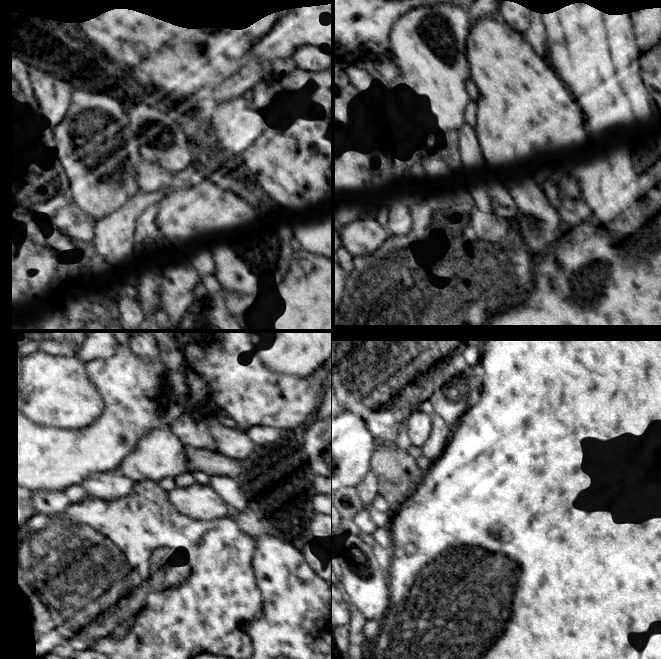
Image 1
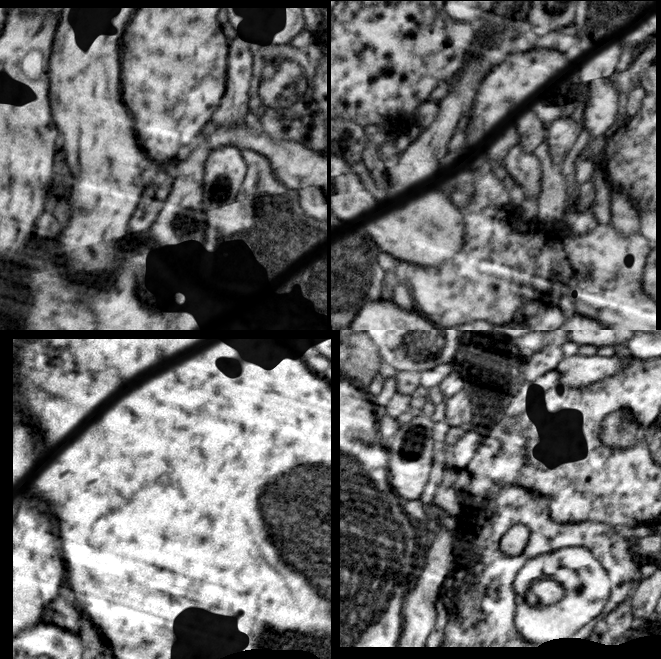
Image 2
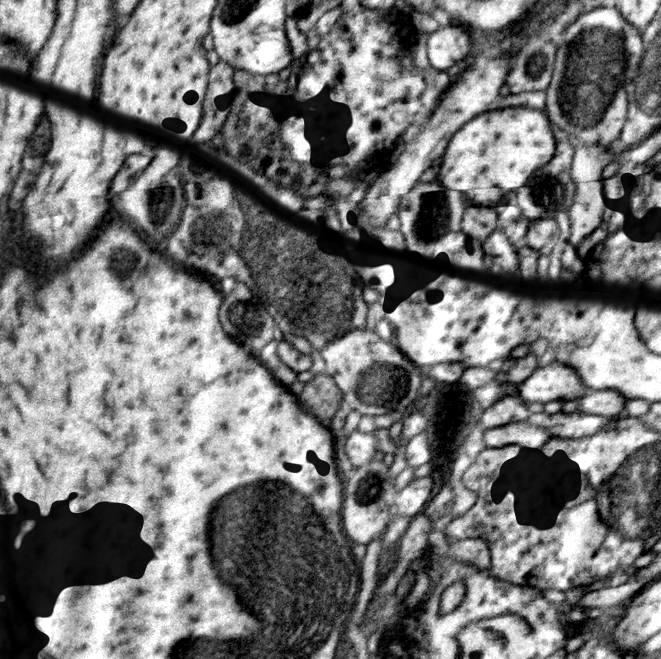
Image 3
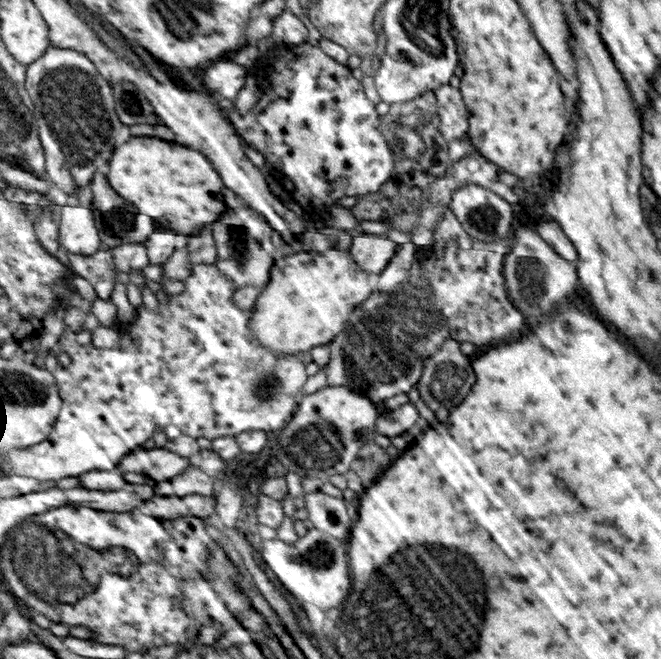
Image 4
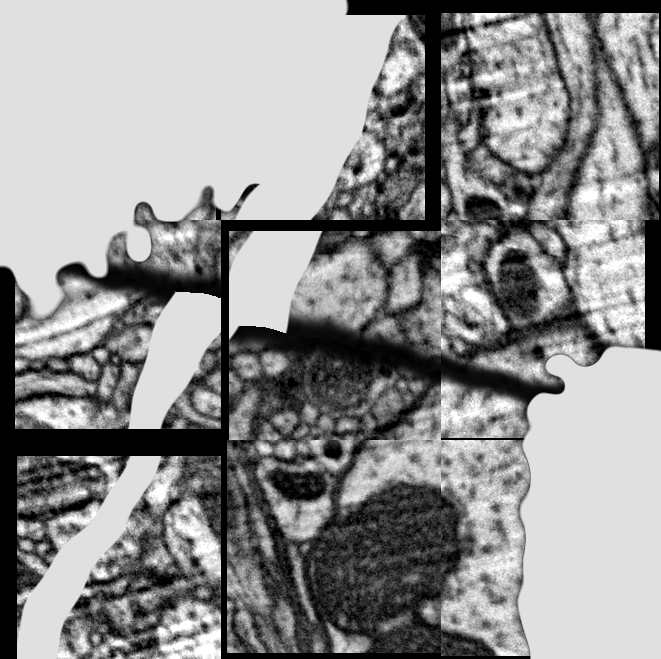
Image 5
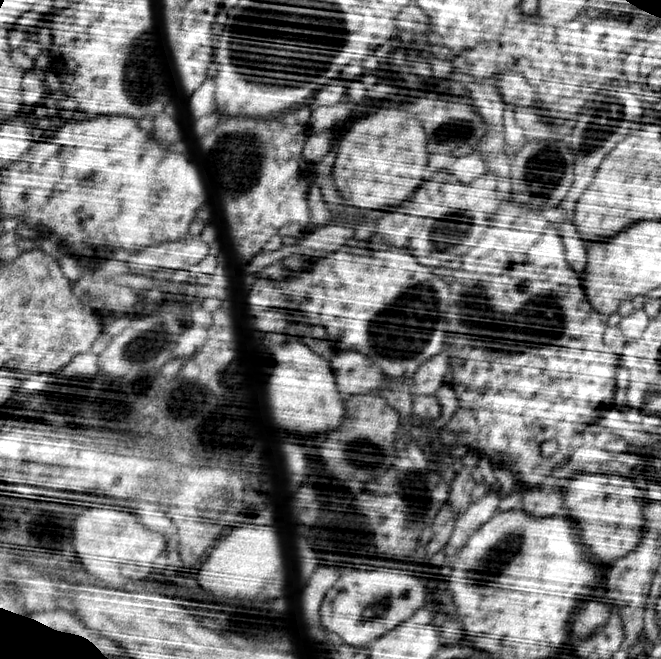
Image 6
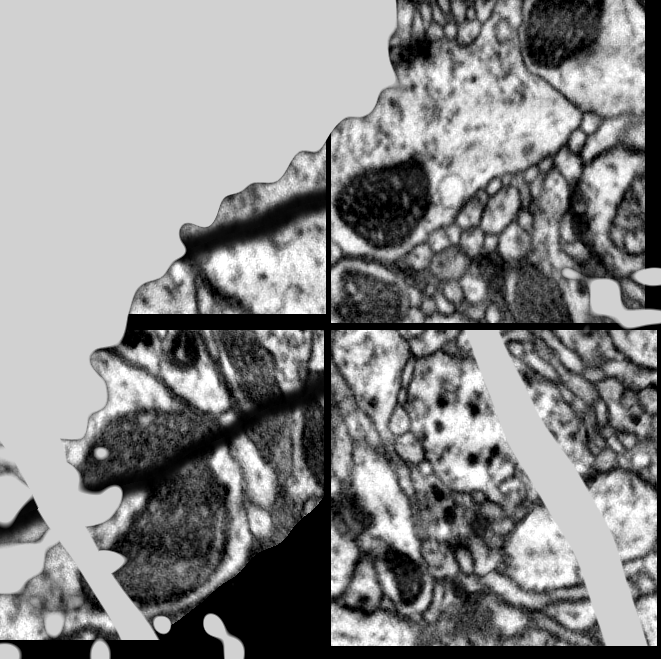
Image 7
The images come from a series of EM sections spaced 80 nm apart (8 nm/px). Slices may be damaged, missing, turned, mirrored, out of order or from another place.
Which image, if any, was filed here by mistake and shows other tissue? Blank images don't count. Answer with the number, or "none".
6

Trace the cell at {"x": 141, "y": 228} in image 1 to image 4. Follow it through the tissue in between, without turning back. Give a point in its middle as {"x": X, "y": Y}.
{"x": 117, "y": 218}

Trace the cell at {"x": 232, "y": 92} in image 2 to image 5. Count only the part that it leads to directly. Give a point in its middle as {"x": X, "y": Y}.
{"x": 459, "y": 92}

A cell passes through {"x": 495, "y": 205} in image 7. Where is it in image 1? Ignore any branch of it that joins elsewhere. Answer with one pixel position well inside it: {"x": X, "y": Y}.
{"x": 163, "y": 454}

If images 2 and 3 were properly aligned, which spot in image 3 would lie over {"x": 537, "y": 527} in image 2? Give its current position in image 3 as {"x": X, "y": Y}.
{"x": 475, "y": 584}

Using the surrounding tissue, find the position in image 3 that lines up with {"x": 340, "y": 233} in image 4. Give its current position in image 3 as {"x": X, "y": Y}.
{"x": 333, "y": 202}

